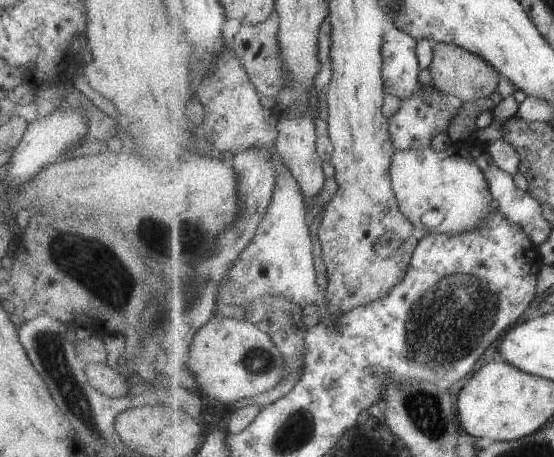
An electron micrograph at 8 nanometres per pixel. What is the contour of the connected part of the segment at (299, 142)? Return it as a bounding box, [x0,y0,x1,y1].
[276,113,329,198]

